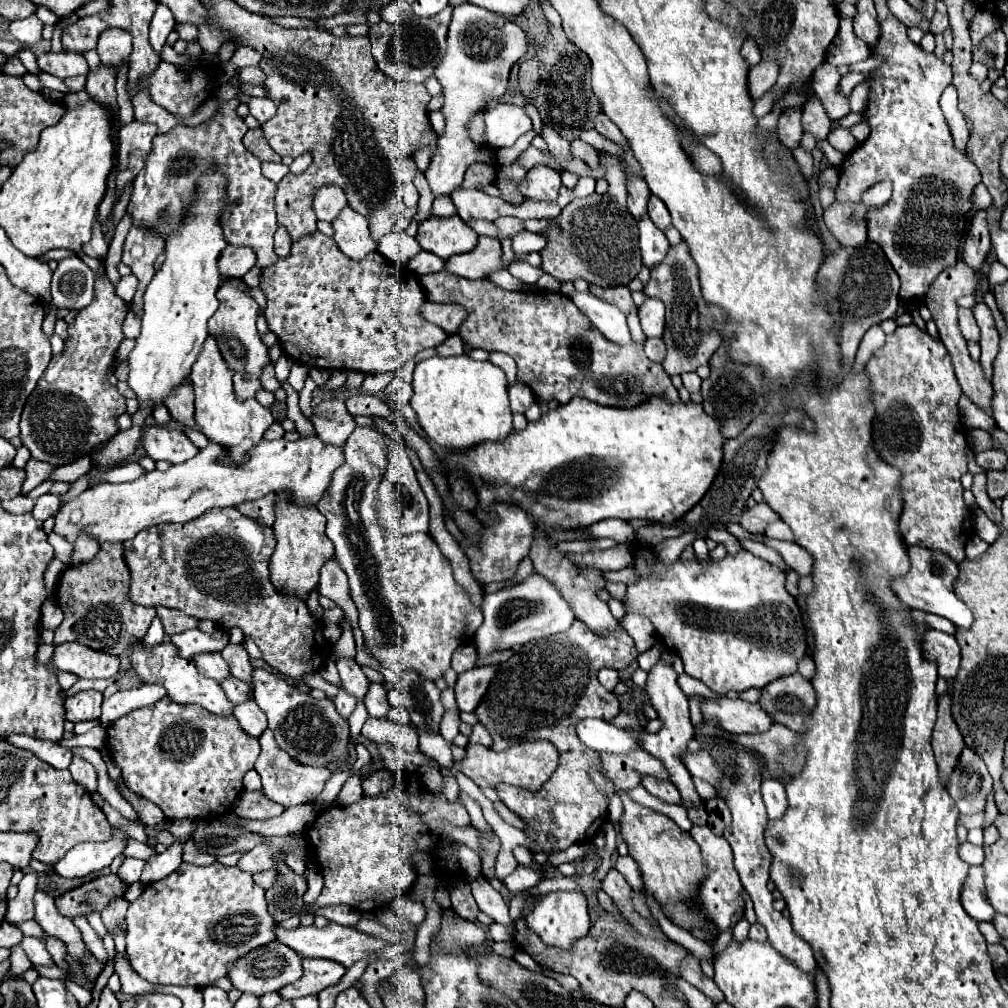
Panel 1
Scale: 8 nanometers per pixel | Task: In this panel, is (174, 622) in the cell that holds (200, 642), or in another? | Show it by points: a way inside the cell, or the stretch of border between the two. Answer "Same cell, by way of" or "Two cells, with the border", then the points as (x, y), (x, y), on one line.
Two cells, with the border (168, 638), (169, 636), (177, 635), (178, 633), (183, 633), (184, 631), (198, 628)

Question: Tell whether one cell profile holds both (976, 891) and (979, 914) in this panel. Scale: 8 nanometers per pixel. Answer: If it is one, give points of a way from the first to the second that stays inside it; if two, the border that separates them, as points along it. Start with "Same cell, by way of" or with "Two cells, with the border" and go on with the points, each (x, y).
Same cell, by way of (977, 903)

